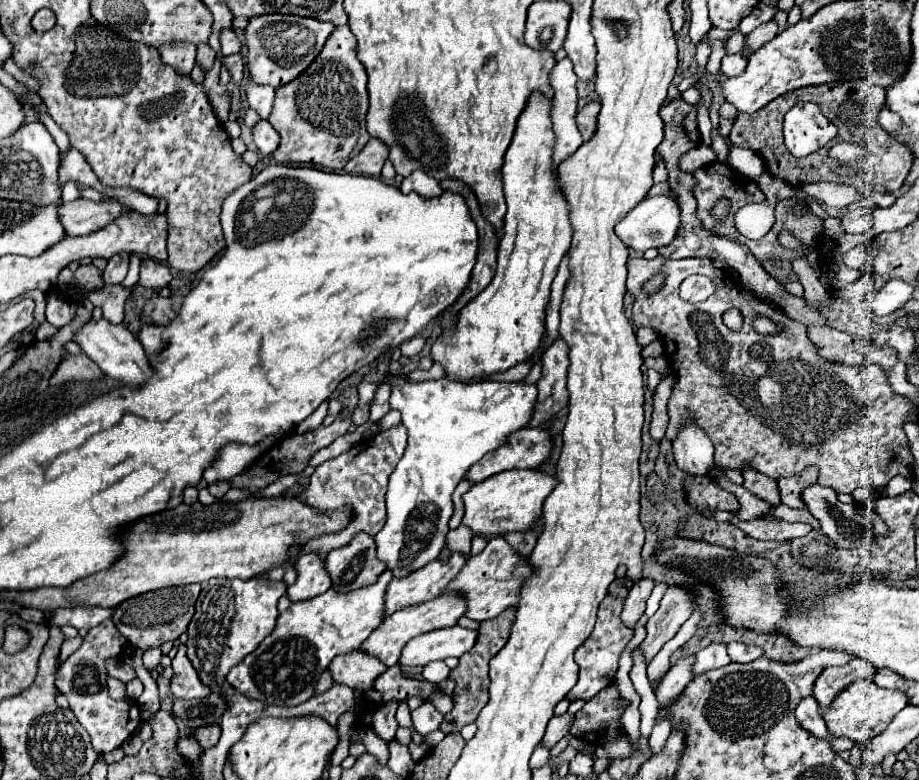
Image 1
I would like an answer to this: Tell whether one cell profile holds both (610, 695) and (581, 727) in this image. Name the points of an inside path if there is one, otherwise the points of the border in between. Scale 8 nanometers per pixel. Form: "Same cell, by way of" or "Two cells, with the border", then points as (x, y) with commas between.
Same cell, by way of (599, 710), (586, 727)

